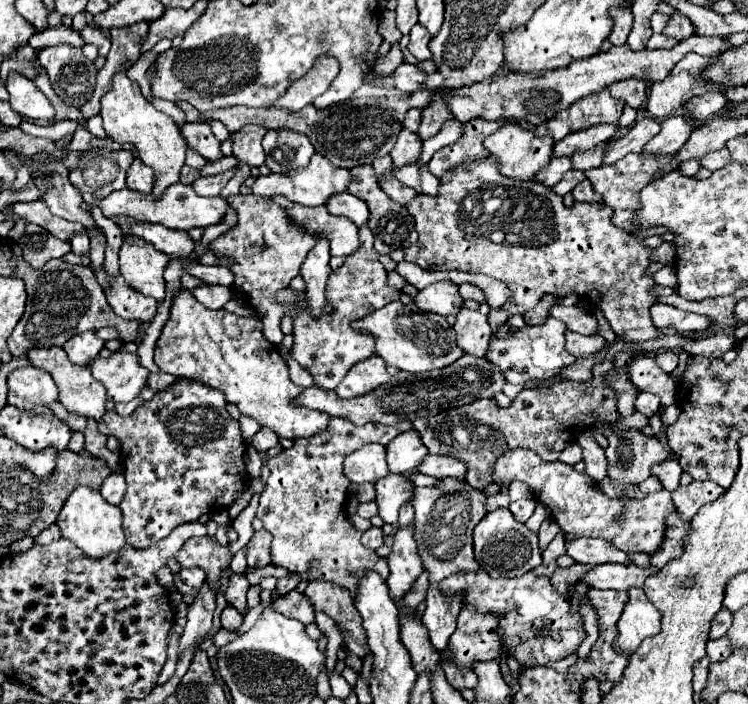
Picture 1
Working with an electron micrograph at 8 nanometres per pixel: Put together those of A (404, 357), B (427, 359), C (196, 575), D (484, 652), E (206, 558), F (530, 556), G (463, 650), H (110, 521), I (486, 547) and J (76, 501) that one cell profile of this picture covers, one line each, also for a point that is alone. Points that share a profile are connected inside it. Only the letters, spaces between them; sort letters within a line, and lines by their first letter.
A B
C
D G
E
F I
H J

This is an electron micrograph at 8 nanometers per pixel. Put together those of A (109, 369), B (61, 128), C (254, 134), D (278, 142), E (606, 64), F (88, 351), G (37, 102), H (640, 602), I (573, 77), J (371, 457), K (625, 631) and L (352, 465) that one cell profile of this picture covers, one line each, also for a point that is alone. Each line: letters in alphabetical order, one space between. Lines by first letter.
A
B
C
D
E I
F
G
H K
J L

